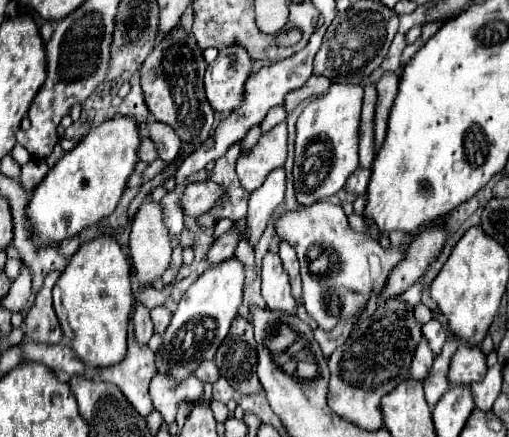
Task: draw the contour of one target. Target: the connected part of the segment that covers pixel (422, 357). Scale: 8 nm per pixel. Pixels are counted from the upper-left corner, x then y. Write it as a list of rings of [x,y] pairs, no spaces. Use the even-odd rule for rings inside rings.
[[[422,339],[418,349],[416,349],[416,355],[412,359],[412,367],[410,367],[410,373],[412,373],[412,379],[416,381],[424,381],[428,377],[428,371],[434,363],[434,355],[432,355],[432,349],[428,347],[428,341]]]

